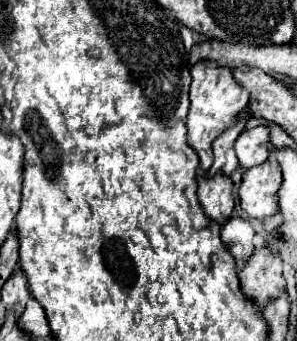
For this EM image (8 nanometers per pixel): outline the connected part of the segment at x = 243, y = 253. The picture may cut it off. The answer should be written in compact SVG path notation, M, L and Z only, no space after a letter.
M232 217L222 227L222 243L232 253L232 257L238 263L238 267L244 265L244 261L248 261L248 257L252 257L252 253L254 253L252 237L254 237L254 229L244 219Z

